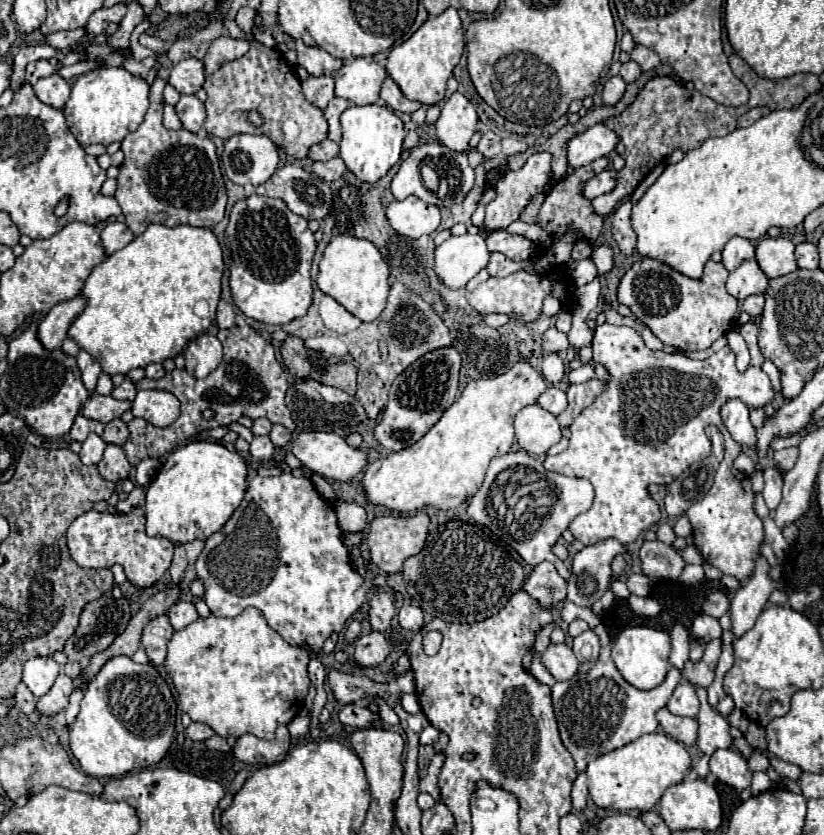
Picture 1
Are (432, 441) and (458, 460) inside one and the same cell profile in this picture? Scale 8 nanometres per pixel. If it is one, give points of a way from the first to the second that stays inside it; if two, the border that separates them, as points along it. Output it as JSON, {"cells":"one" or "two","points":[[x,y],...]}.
{"cells":"one","points":[[448,450]]}

